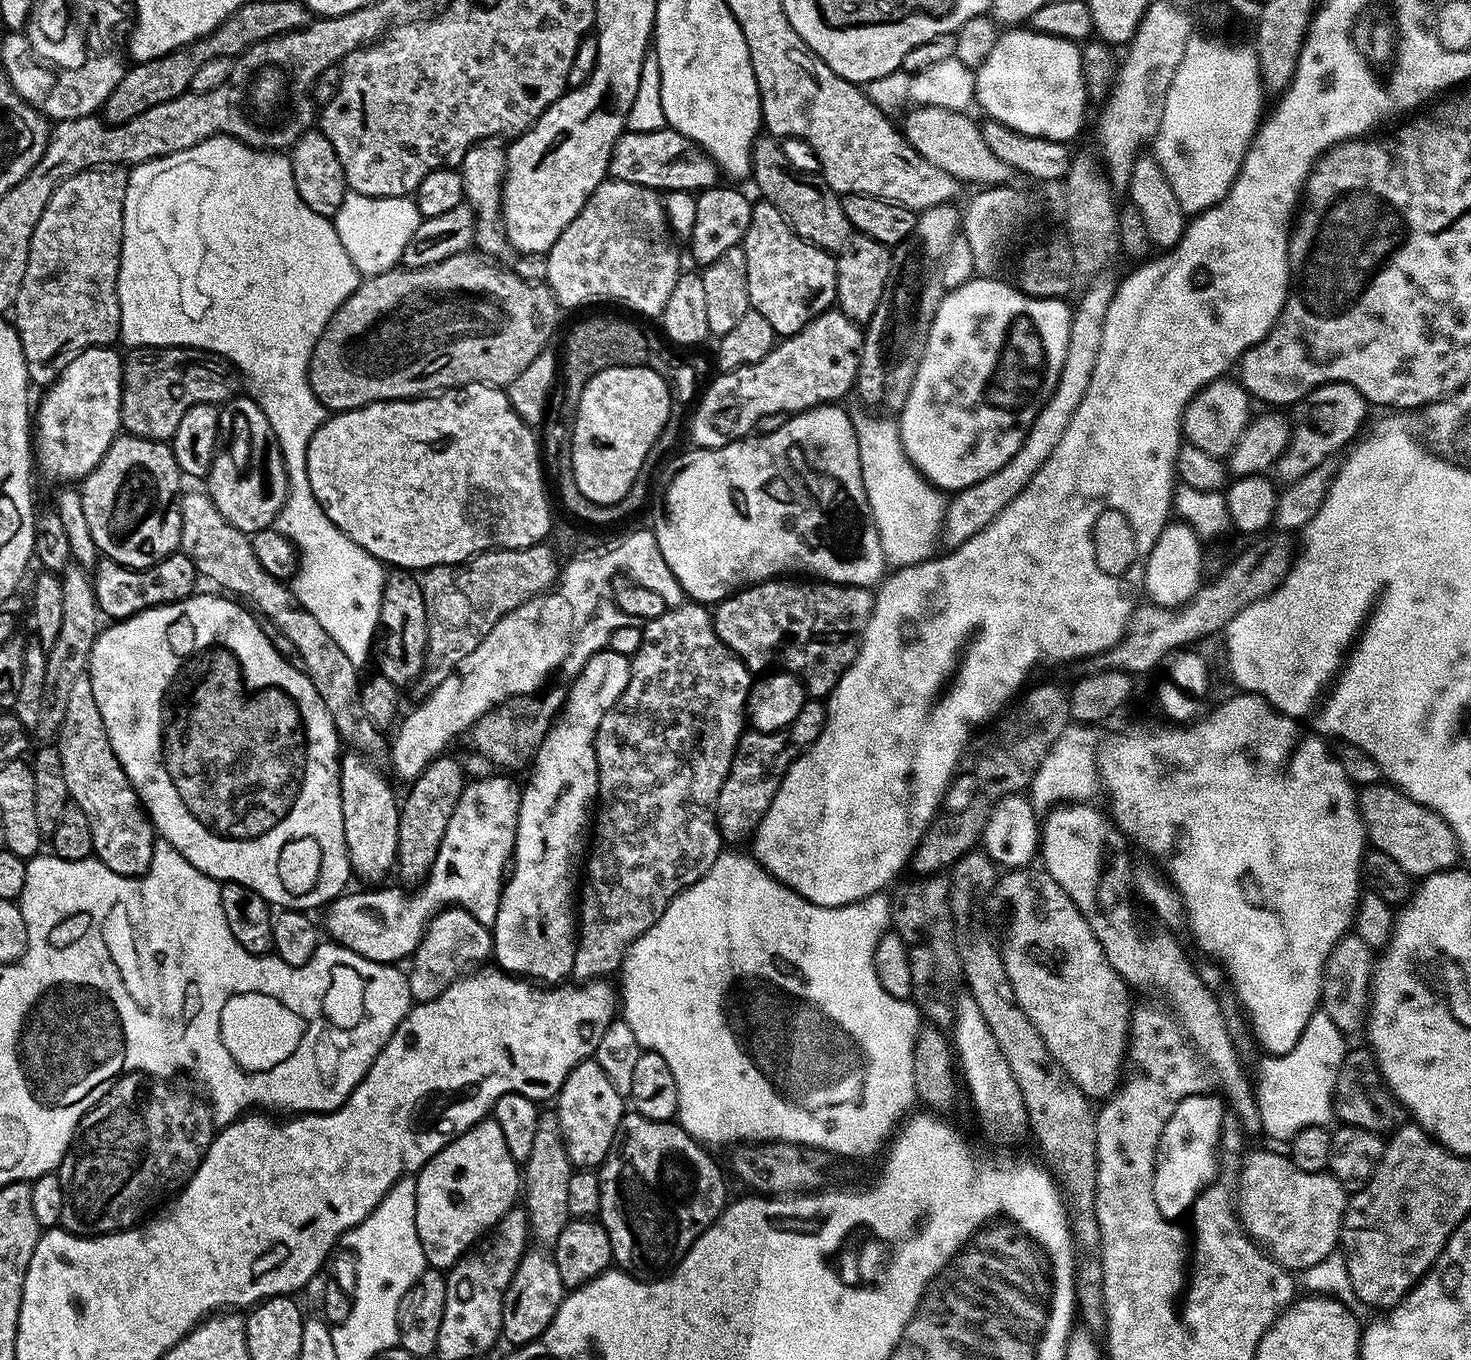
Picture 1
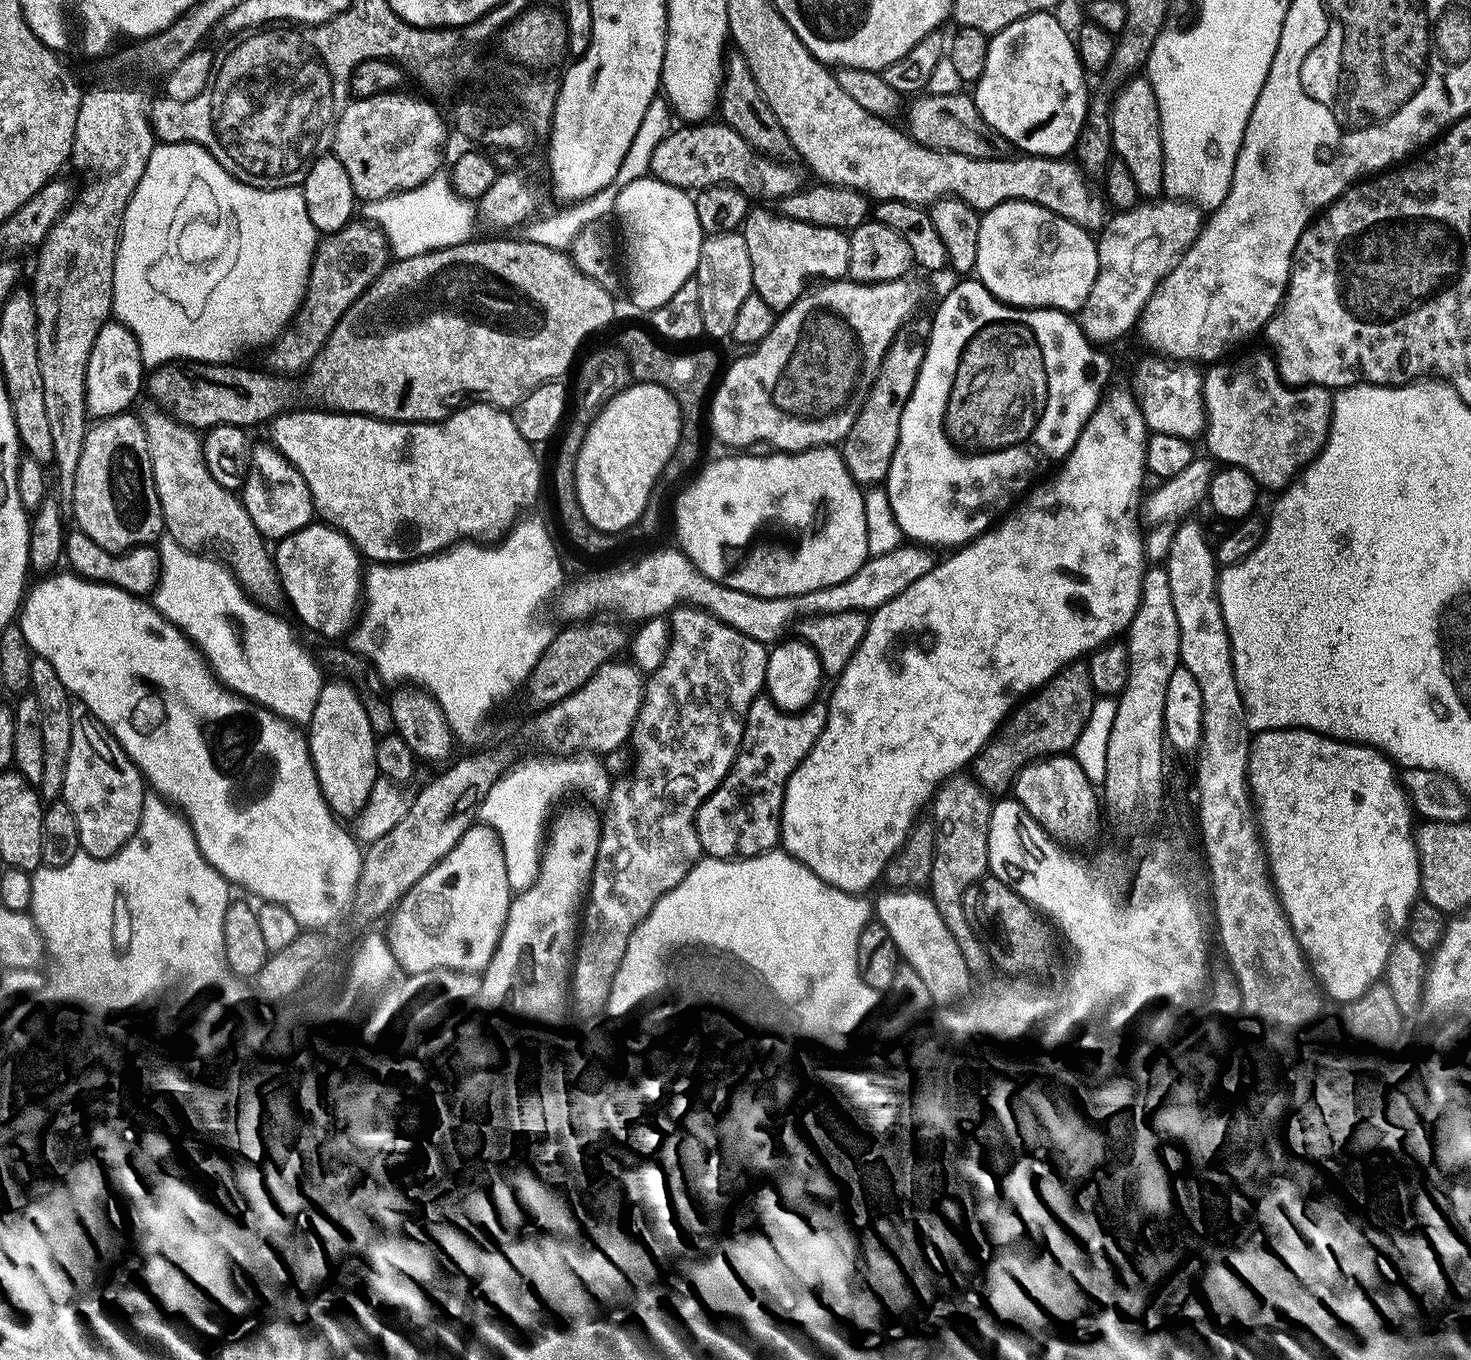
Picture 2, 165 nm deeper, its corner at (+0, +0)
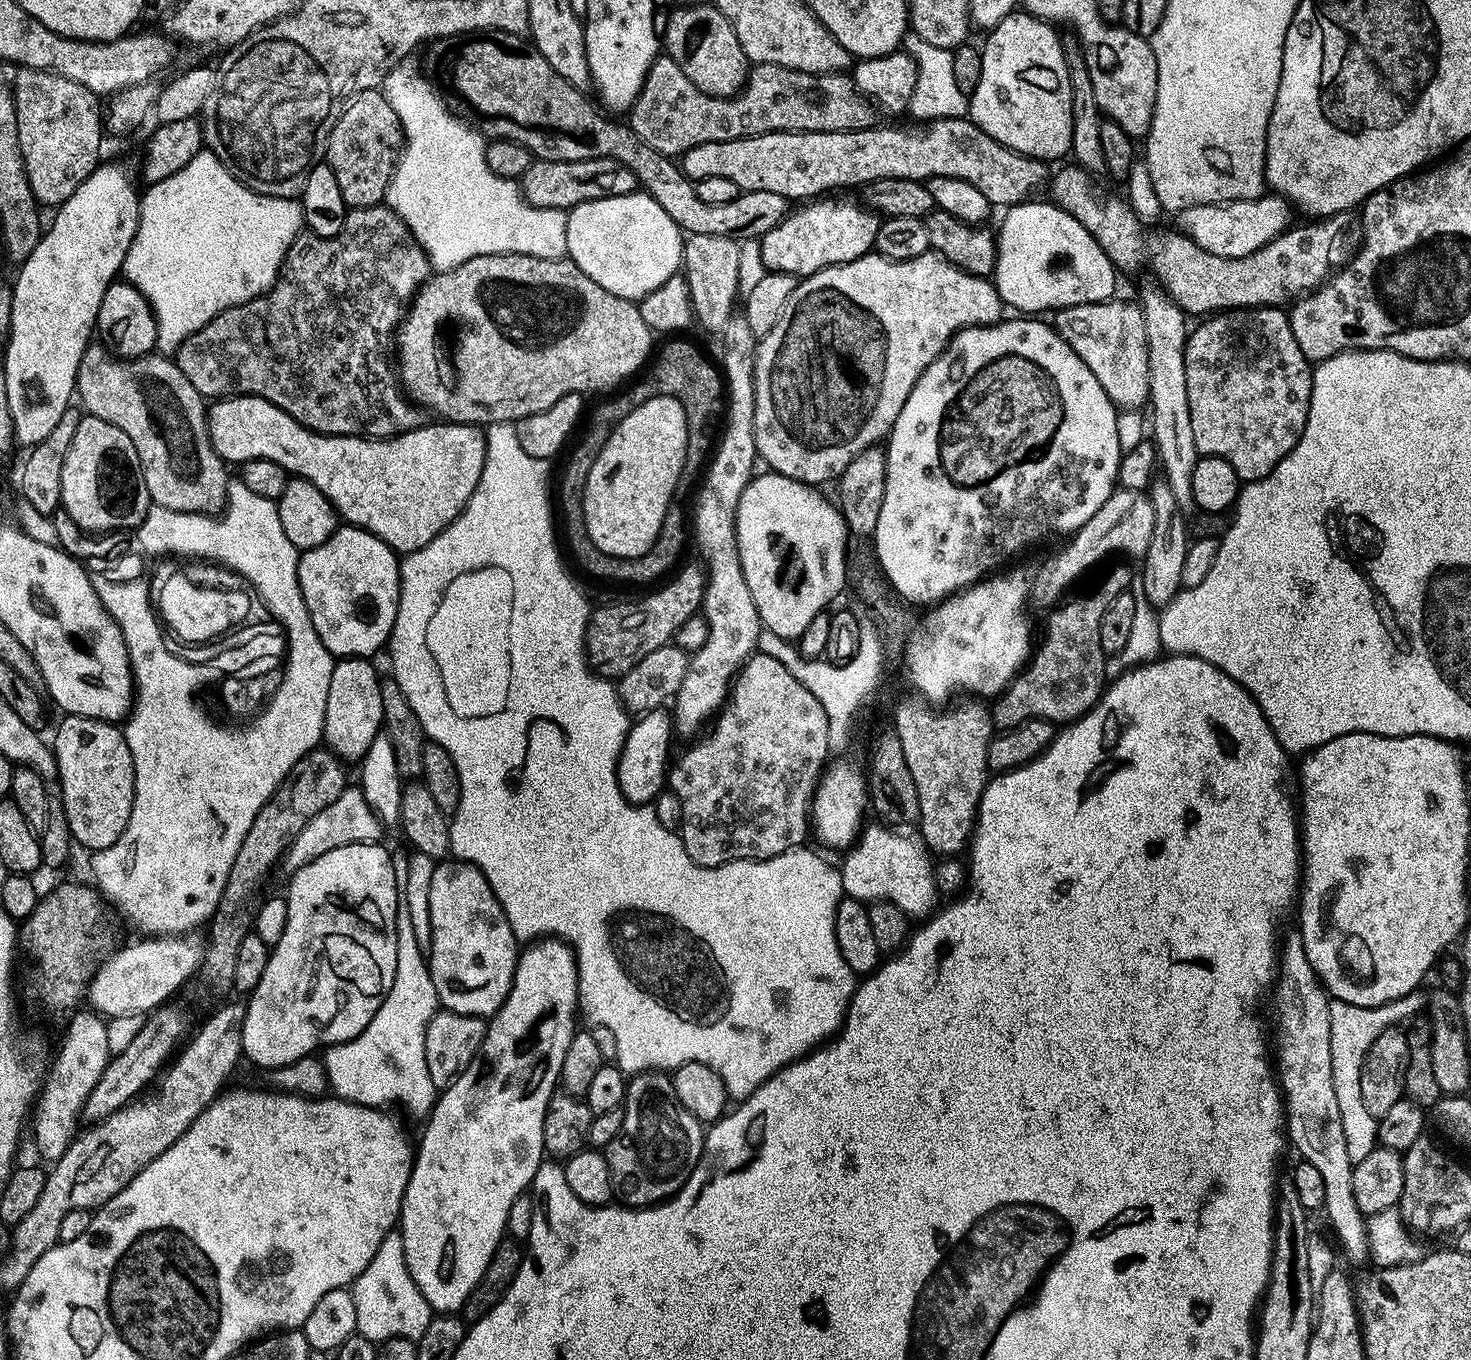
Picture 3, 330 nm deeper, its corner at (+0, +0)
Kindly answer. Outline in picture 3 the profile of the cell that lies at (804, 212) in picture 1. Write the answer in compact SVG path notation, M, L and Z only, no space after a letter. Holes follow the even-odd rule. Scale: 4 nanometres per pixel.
M700 4L697 8L676 8L668 16L668 25L662 28L662 48L668 57L678 62L678 70L711 96L736 96L744 89L750 71L750 61L746 50L742 50L742 42L738 42L738 34L734 34L734 26L730 26L730 18L722 14L715 6L708 8Z

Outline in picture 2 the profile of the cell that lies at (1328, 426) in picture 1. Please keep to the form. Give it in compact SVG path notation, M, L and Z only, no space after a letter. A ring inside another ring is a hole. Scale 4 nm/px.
M1271 351L1244 352L1233 360L1221 359L1207 365L1204 378L1204 430L1202 441L1208 447L1207 455L1224 466L1246 470L1256 479L1261 489L1283 490L1296 479L1304 465L1315 460L1328 437L1332 421L1333 393L1317 384L1294 388L1280 379L1276 357Z

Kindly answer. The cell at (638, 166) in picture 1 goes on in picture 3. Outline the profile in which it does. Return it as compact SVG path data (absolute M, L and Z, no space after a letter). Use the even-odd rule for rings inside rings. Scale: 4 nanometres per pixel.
M955 116L954 118L946 118L945 120L934 120L920 126L920 129L912 128L907 132L904 128L879 128L873 126L870 128L855 128L853 132L771 132L770 134L758 134L757 136L747 136L746 138L734 138L730 142L704 142L702 146L694 146L690 150L686 150L683 156L679 157L678 167L689 180L695 182L702 178L730 178L730 182L734 182L734 186L738 186L741 192L753 192L754 190L771 190L773 194L782 194L789 202L804 202L809 198L820 198L831 188L852 188L872 184L876 180L885 180L886 178L910 178L911 180L928 181L930 178L962 178L962 182L970 182L970 186L977 188L982 194L986 194L986 198L993 206L1011 206L1013 204L1025 203L1040 187L1045 187L1046 181L1050 176L1050 168L1045 161L1038 160L1034 156L1023 156L1021 152L1015 152L1012 148L1005 148L999 144L994 138L990 138L990 134L986 134L971 119Z

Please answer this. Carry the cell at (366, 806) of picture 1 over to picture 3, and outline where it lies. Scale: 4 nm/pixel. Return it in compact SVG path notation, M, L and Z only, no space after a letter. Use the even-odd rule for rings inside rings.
M340 658L333 663L330 674L330 694L326 694L326 718L324 719L323 743L329 752L345 762L363 761L374 738L381 735L384 724L381 673L376 672L368 658Z

